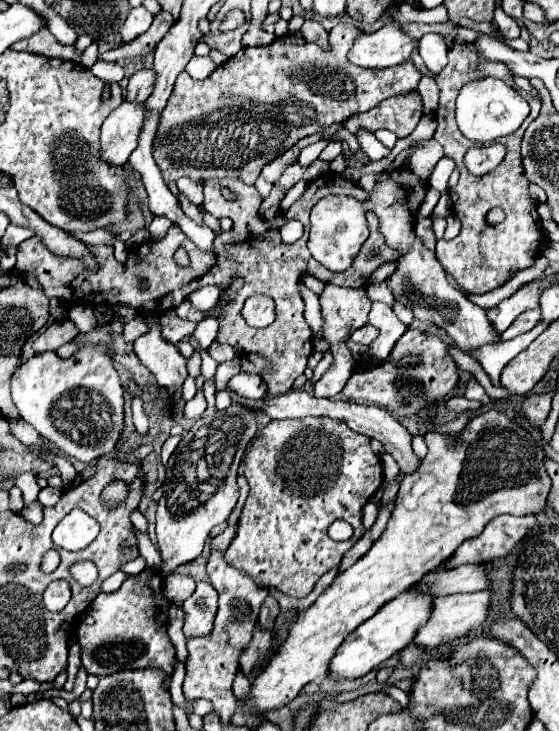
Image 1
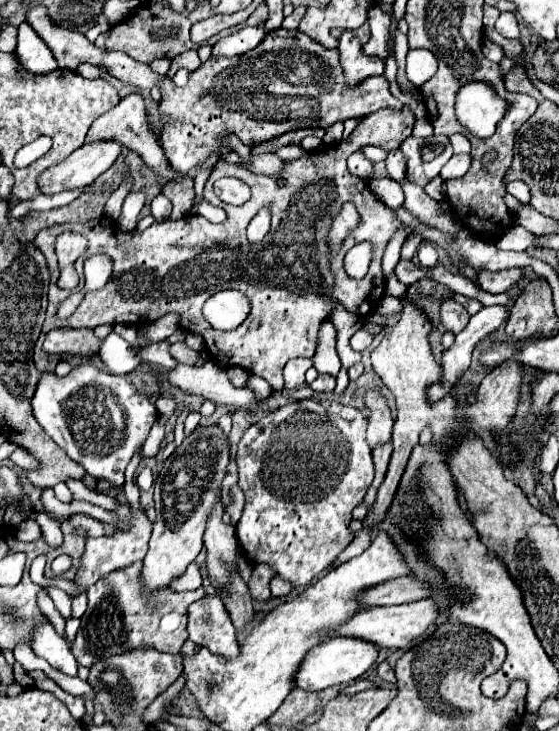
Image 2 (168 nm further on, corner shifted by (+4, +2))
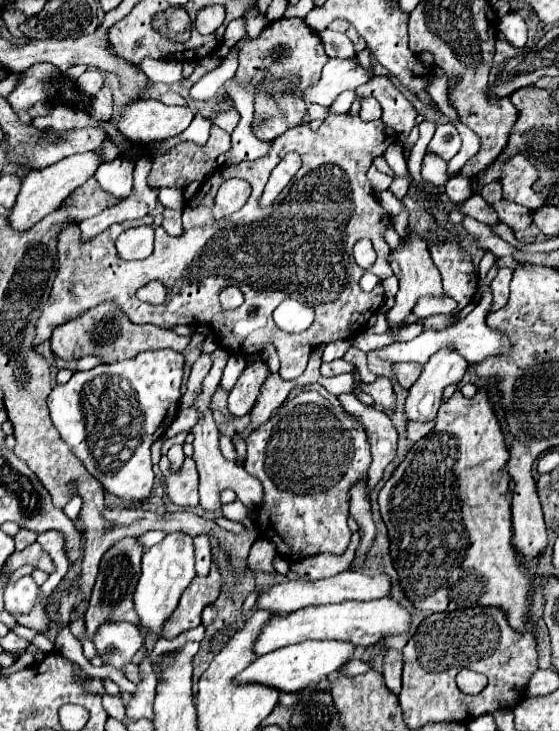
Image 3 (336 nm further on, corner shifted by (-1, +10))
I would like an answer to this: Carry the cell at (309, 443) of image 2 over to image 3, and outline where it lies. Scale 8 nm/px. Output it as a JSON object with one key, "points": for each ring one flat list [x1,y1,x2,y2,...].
{"points":[[312,391,300,395,290,395,278,409,272,413,270,421,260,425,246,439,248,455,244,461,244,469,262,481,264,485,264,503,258,509,258,531,262,537,270,539,282,557,290,561,312,557,318,553,334,553,340,555,346,551,352,531,348,529,348,493,356,483,360,473,368,471,372,457,368,453,368,441,364,427,358,421,352,421,344,407,334,397,334,401,324,399,320,393]]}

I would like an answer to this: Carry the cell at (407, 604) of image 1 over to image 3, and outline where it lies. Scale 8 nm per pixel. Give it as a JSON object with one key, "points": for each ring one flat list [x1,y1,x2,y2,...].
{"points":[[304,641,304,643,288,645,252,661,242,673,236,675,234,683,238,685,258,683,258,685,266,685,284,693,296,693,304,685,318,683,326,679,332,671,340,669,352,657,352,649,354,649,352,645,342,643,342,641]]}

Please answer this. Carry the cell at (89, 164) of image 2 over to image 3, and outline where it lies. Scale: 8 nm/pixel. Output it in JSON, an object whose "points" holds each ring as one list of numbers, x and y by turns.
{"points":[[94,151,82,153,82,155,72,155,66,157,64,161,58,161,56,165,50,165,48,169,40,169,40,171,28,171,22,183,22,189,16,197,16,203,12,207,12,213,8,217,8,225,14,231,28,231,32,229,38,221,42,221,48,213,56,211,64,199,76,189,80,187,88,177,92,177,96,173,100,165,100,155]]}

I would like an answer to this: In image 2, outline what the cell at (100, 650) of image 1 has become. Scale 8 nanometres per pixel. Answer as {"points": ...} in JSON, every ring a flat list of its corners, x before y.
{"points":[[135,563,87,589,89,607,81,617,81,627,71,645,79,665,91,667,97,661,135,649,157,649,161,653,181,651,181,645,187,641,187,607,197,597,203,597,205,591,203,587,187,593,175,593,171,589,145,591,141,571,143,565]]}

